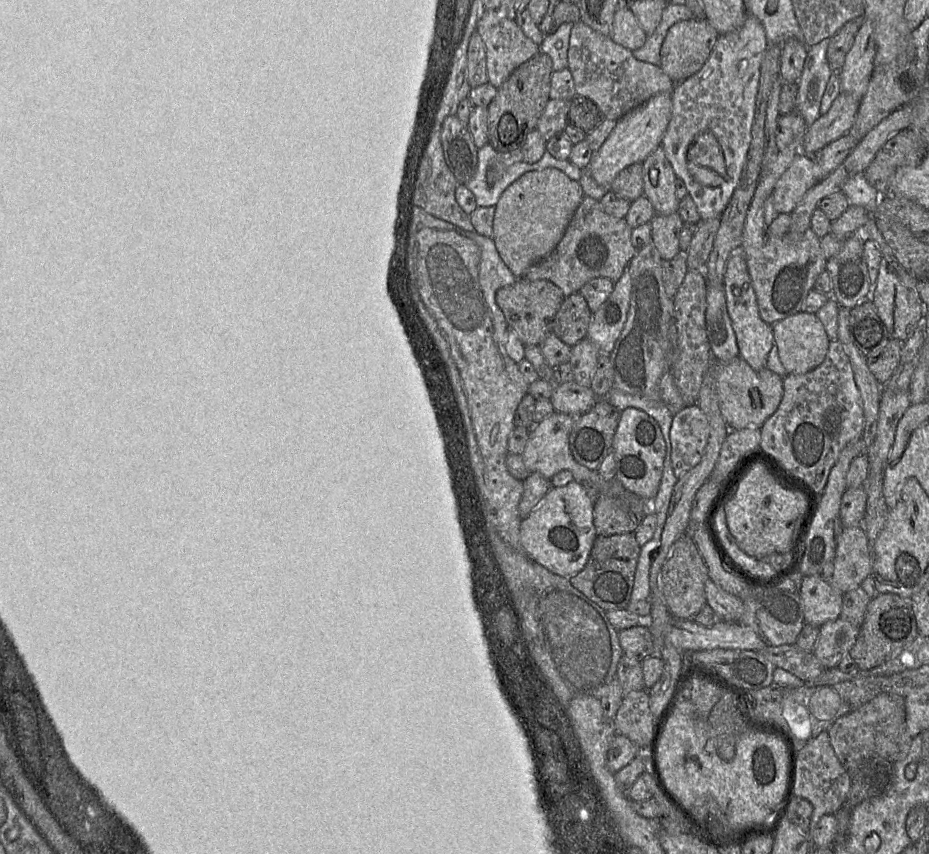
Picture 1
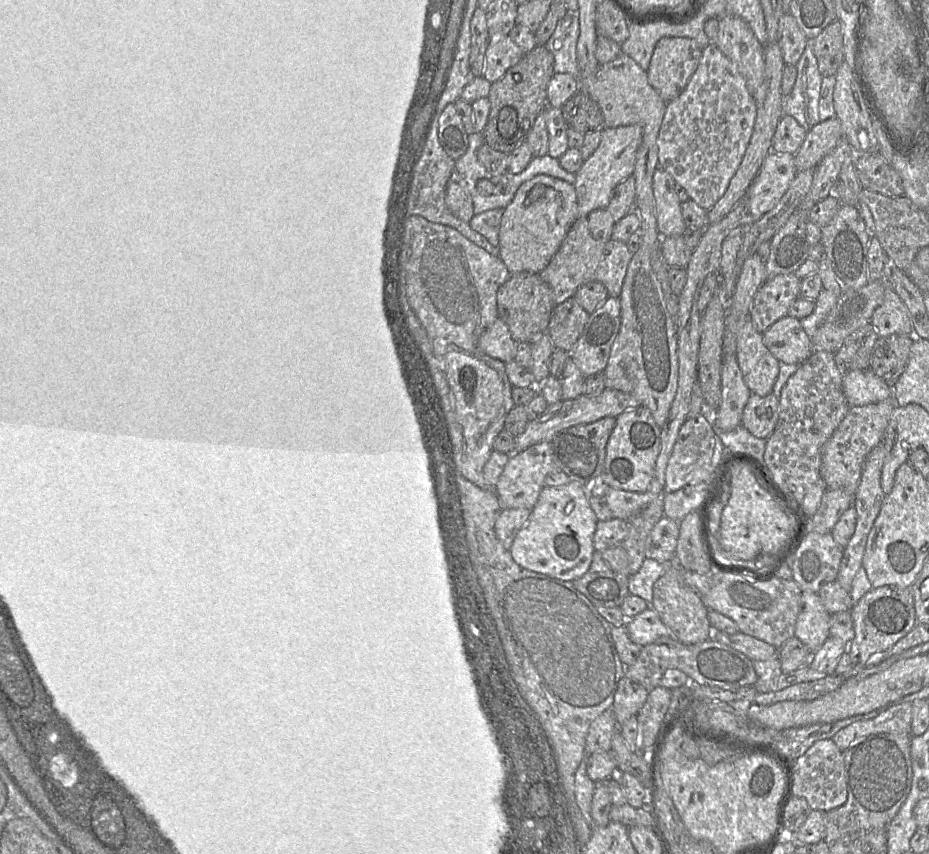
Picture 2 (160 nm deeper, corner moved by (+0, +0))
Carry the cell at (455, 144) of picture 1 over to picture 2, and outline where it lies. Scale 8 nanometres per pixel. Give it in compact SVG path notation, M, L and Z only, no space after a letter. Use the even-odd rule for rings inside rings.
M455 103L448 104L440 116L439 140L445 152L453 160L459 159L468 149L468 134Z

